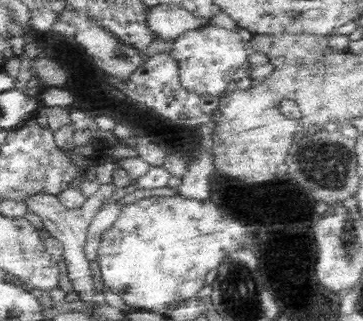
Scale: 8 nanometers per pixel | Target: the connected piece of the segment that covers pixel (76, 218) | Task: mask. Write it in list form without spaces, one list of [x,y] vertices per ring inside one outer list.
[[[112,182],[100,184],[93,196],[86,199],[80,208],[73,210],[63,207],[59,197],[48,192],[27,194],[25,200],[23,200],[28,207],[28,211],[41,217],[43,225],[51,233],[51,237],[54,237],[59,243],[63,244],[62,257],[68,269],[68,279],[71,285],[73,285],[73,291],[79,293],[80,300],[83,302],[94,302],[97,298],[90,264],[85,259],[84,247],[86,246],[87,230],[95,214],[104,206],[103,202],[107,202],[115,190],[116,186]]]

